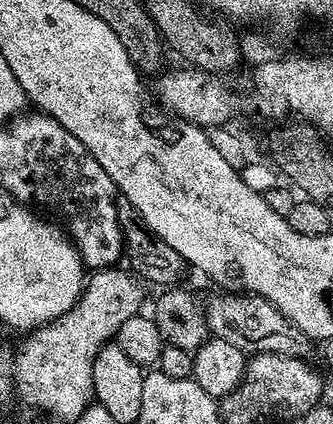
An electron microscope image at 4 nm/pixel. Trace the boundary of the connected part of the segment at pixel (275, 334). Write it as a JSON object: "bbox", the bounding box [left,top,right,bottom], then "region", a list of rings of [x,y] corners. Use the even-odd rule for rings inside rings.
{"bbox":[206,294,313,359],"region":[[[219,294],[211,303],[206,303],[207,329],[212,335],[241,351],[255,354],[280,354],[290,358],[310,359],[313,339],[305,336],[301,328],[292,324],[269,300],[260,294]],[[247,297],[247,298],[246,298]]]}

